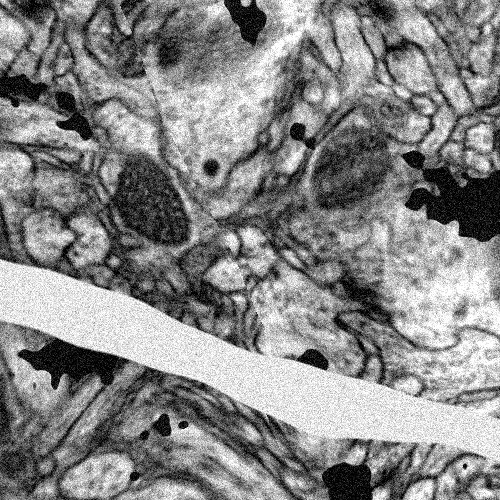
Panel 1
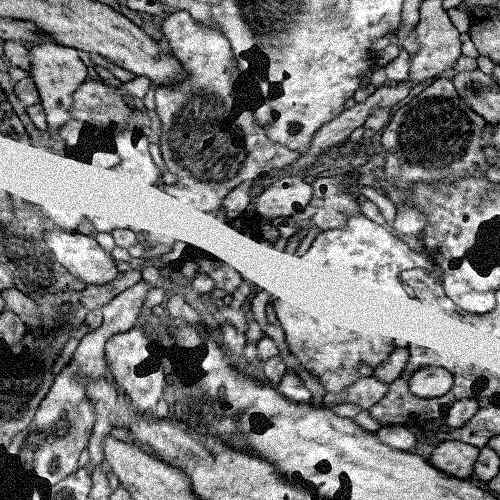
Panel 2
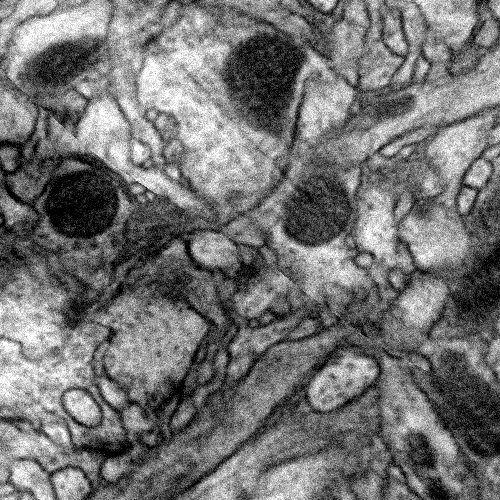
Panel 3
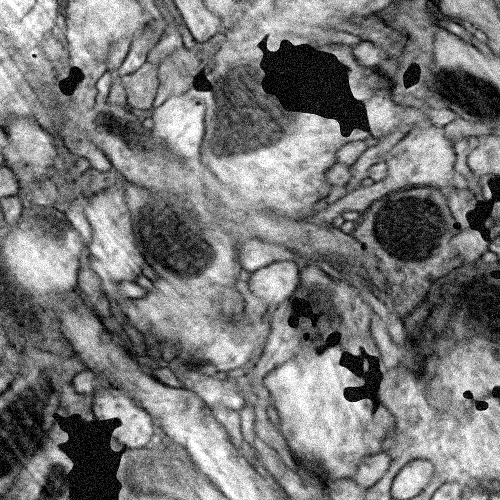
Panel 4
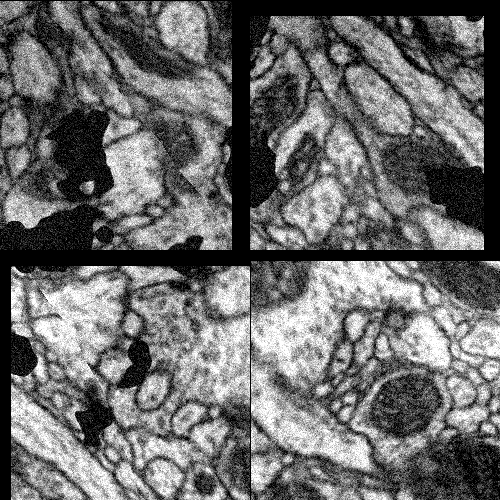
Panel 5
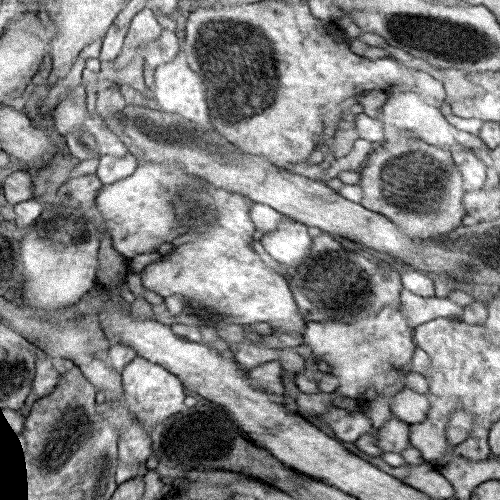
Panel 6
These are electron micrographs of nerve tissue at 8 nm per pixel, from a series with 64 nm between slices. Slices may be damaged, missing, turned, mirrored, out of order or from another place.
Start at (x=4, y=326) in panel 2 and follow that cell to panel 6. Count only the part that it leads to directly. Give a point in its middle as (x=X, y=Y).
(x=47, y=379)

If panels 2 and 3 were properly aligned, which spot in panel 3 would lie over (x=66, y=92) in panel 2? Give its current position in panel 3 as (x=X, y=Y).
(x=439, y=173)

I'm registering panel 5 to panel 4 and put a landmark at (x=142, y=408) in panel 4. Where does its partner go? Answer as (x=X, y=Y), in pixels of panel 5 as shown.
(x=400, y=93)

